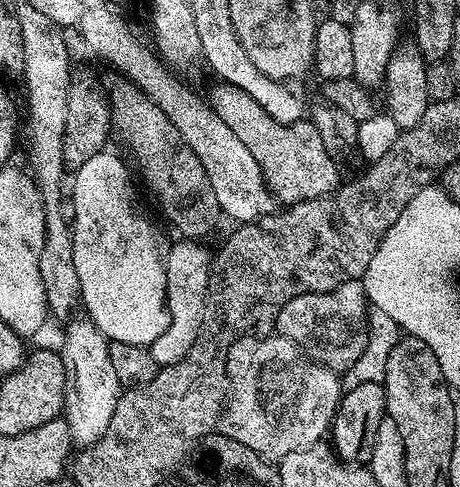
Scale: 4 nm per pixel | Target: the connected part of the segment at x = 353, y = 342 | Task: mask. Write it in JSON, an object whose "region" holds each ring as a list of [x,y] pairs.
{"region":[[[362,282],[343,283],[332,291],[293,297],[276,317],[275,327],[278,334],[293,340],[315,362],[343,373],[350,363],[362,357],[367,347],[367,311],[369,300]]]}

